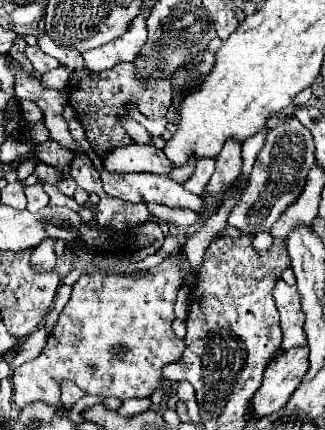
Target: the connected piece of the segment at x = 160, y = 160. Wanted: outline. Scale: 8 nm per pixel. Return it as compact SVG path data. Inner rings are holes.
M127 144L111 148L101 156L103 168L109 172L133 173L153 172L153 174L169 174L173 170L171 162L163 150L151 144Z

